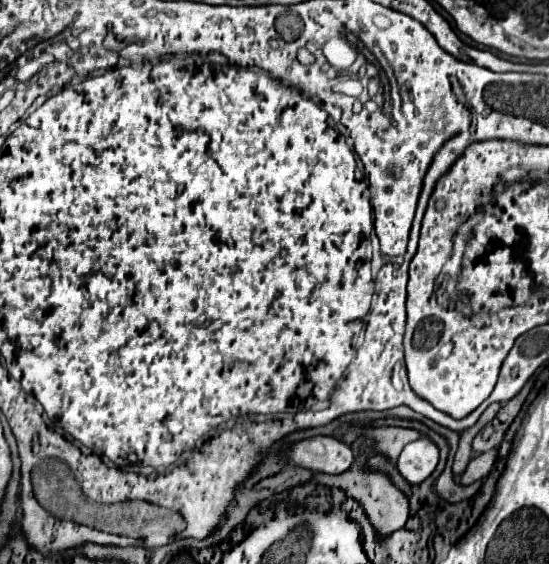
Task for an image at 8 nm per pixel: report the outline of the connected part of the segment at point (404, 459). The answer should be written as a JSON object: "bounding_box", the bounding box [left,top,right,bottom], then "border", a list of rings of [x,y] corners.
{"bounding_box":[396,437,438,485],"border":[[[426,437],[408,443],[396,461],[401,476],[410,485],[422,483],[436,469],[436,463],[438,463],[438,447]]]}

